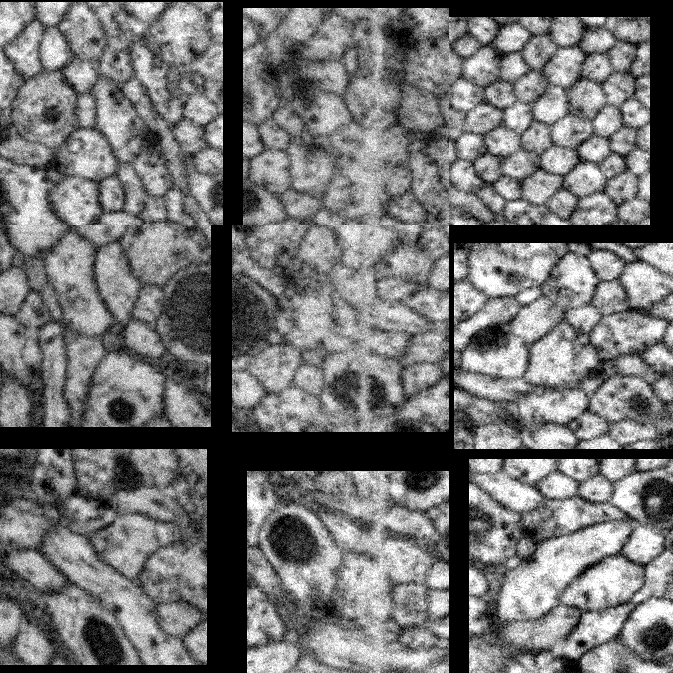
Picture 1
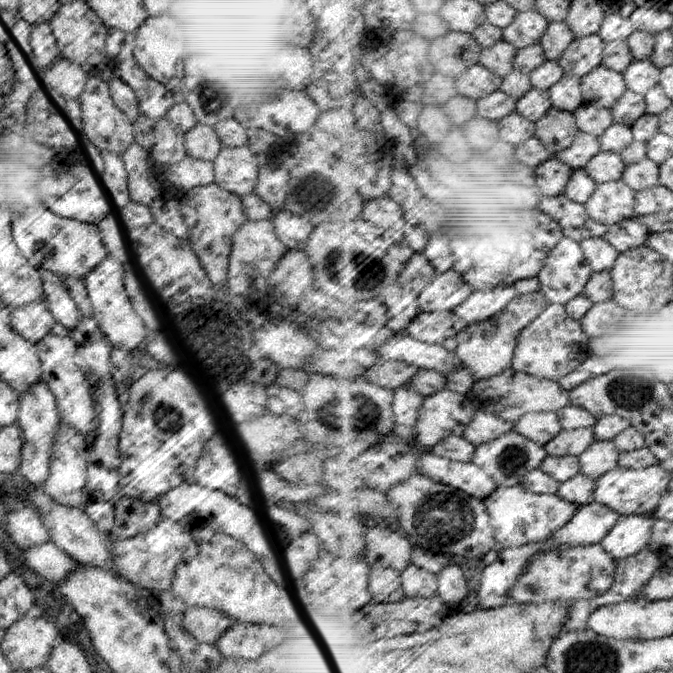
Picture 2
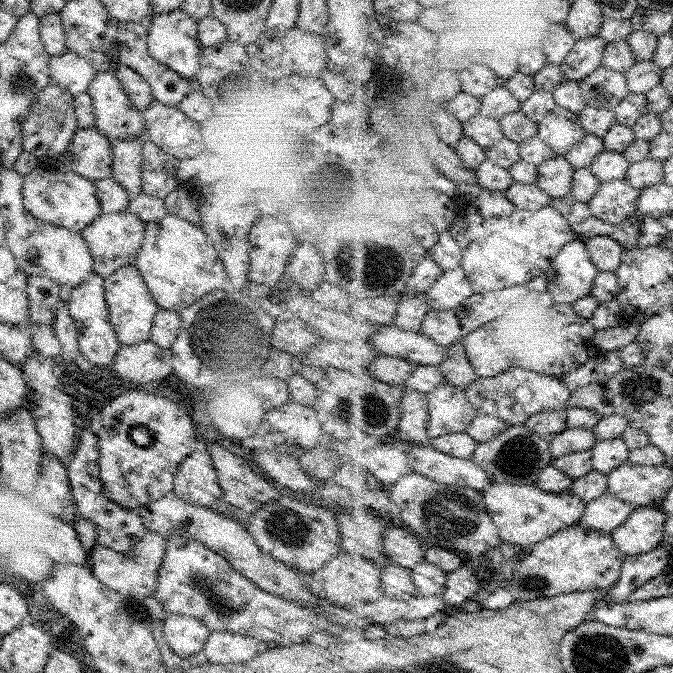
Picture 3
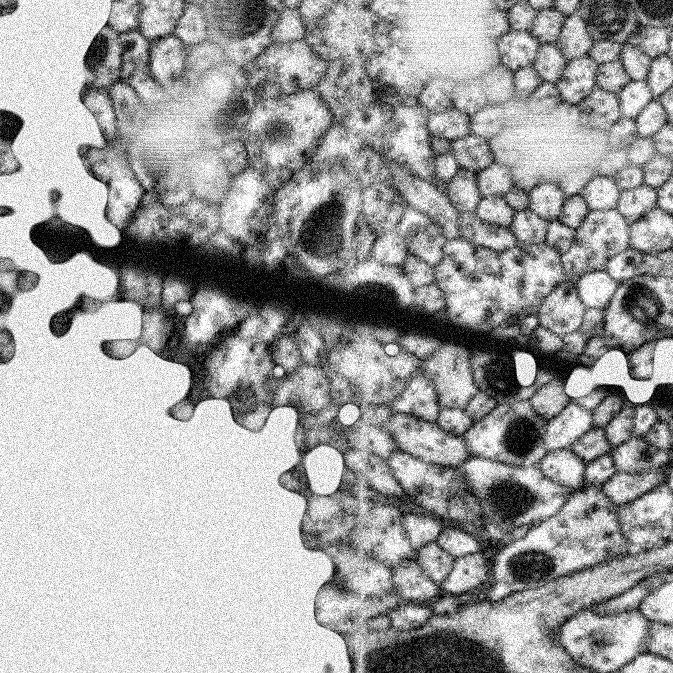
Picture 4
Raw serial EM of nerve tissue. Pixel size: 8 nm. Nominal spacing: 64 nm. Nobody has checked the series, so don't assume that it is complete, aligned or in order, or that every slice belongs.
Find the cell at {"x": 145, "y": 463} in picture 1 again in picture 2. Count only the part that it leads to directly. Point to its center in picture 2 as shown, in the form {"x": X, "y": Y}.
{"x": 217, "y": 466}

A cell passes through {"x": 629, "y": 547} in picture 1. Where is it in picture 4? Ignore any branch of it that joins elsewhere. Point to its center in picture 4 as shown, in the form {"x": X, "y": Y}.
{"x": 652, "y": 522}

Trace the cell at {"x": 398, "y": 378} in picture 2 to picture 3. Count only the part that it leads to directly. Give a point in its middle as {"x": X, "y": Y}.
{"x": 395, "y": 372}

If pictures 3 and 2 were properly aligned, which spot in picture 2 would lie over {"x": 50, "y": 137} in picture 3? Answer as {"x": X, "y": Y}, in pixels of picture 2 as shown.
{"x": 60, "y": 132}

